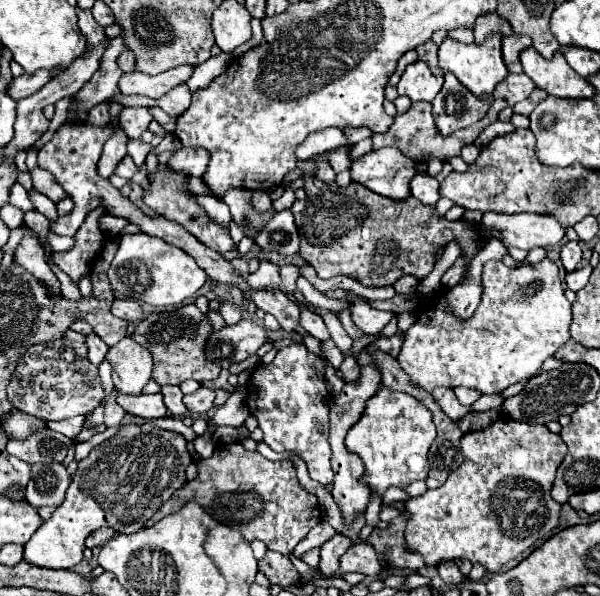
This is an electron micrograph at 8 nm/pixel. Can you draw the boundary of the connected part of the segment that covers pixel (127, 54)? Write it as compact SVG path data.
M125 50L121 56L119 56L119 68L123 72L133 72L135 70L135 54L131 50Z

